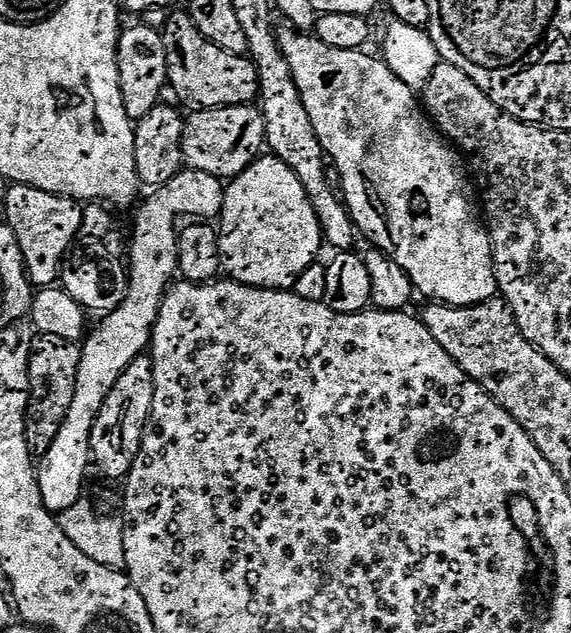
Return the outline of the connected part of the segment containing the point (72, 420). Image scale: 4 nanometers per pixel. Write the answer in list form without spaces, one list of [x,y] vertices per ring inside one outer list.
[[[116,312],[116,320],[109,316],[103,317],[101,324],[87,333],[86,343],[82,348],[83,356],[78,366],[74,400],[60,426],[58,436],[41,457],[42,464],[39,463],[37,469],[39,489],[42,490],[43,504],[53,514],[69,510],[84,496],[86,472],[92,464],[90,434],[101,412],[102,403],[110,390],[114,390],[114,382],[126,371],[130,362],[149,347],[152,325],[156,322],[152,316],[144,316],[144,312],[140,312],[140,316],[132,312],[128,320],[124,320],[124,316],[128,316],[128,312]]]

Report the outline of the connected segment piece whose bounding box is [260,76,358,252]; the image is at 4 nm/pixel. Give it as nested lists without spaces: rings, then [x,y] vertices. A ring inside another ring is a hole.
[[[290,76],[284,78],[260,79],[260,109],[265,120],[264,135],[267,149],[295,170],[299,181],[314,206],[316,217],[319,218],[321,235],[328,243],[336,248],[335,251],[351,251],[355,245],[354,240],[358,237],[358,230],[352,221],[352,216],[347,210],[347,205],[336,194],[328,180],[328,162],[324,154],[324,147],[318,141],[314,133],[313,122],[306,106],[302,105],[301,95],[298,94],[297,86]]]

